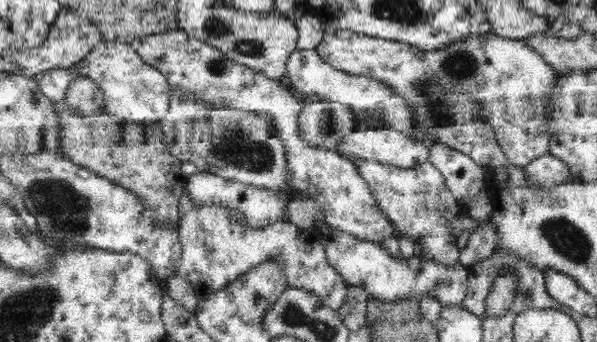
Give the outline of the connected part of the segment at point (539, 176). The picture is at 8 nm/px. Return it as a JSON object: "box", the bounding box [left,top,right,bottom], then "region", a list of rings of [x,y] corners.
{"box":[527,153,571,186],"region":[[[551,153],[537,157],[527,165],[529,181],[543,186],[559,185],[569,180],[571,168],[563,159],[554,157]]]}

